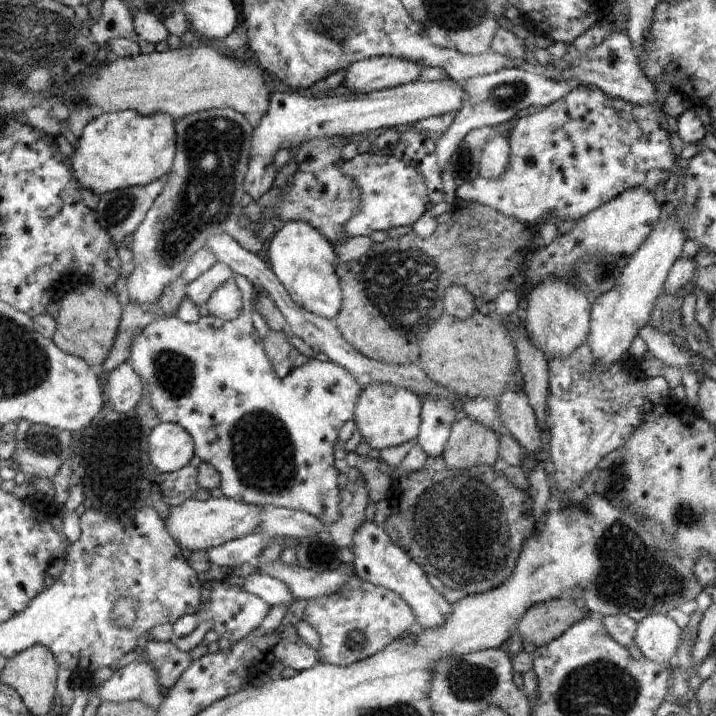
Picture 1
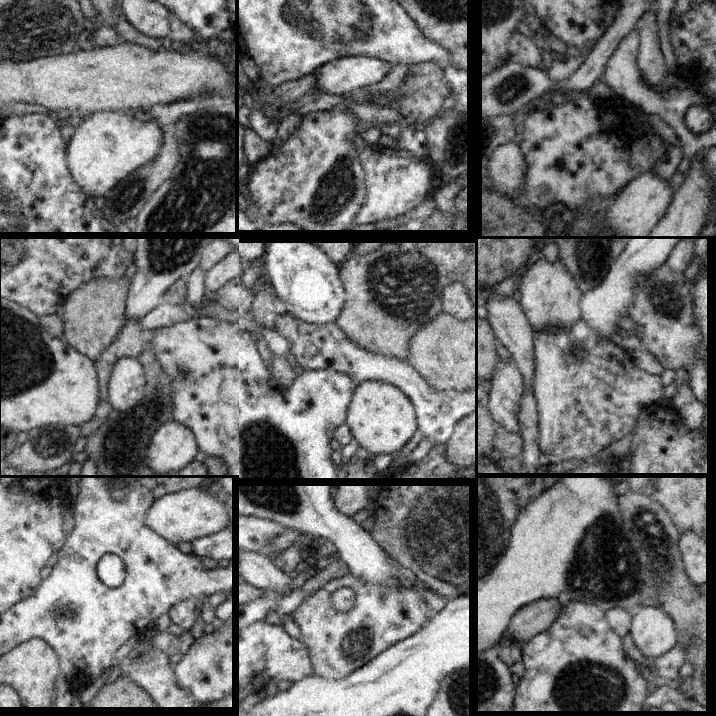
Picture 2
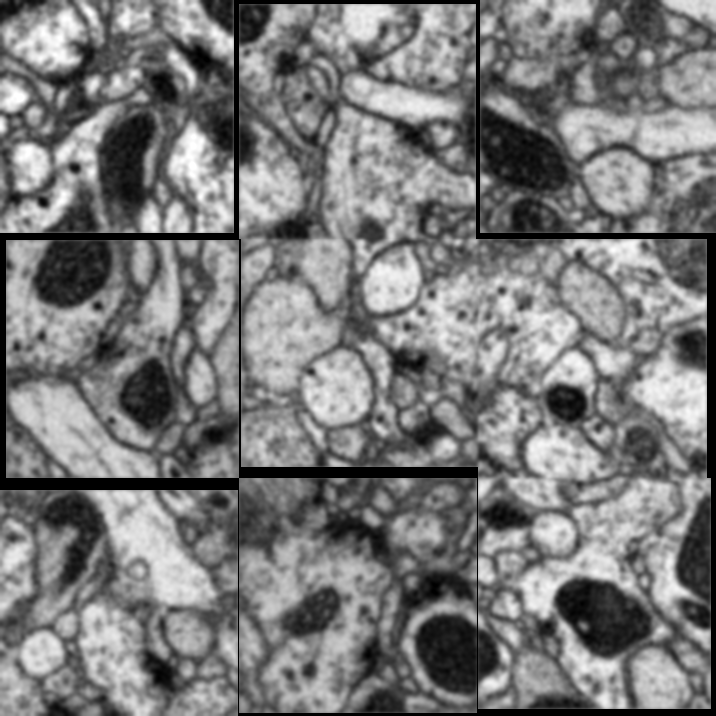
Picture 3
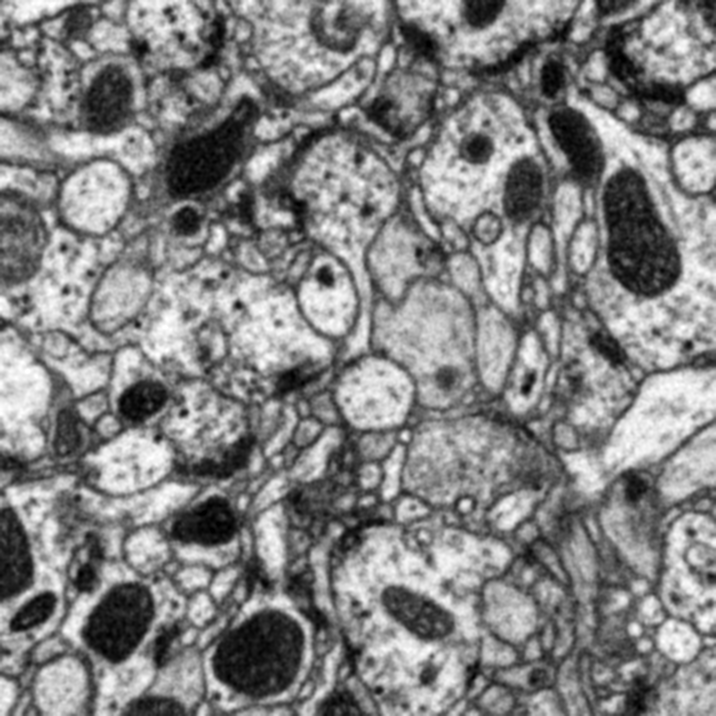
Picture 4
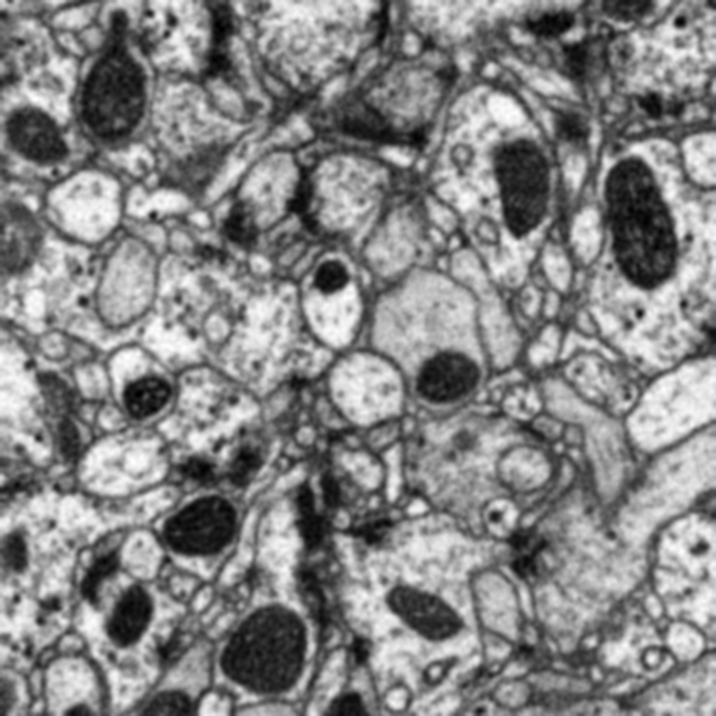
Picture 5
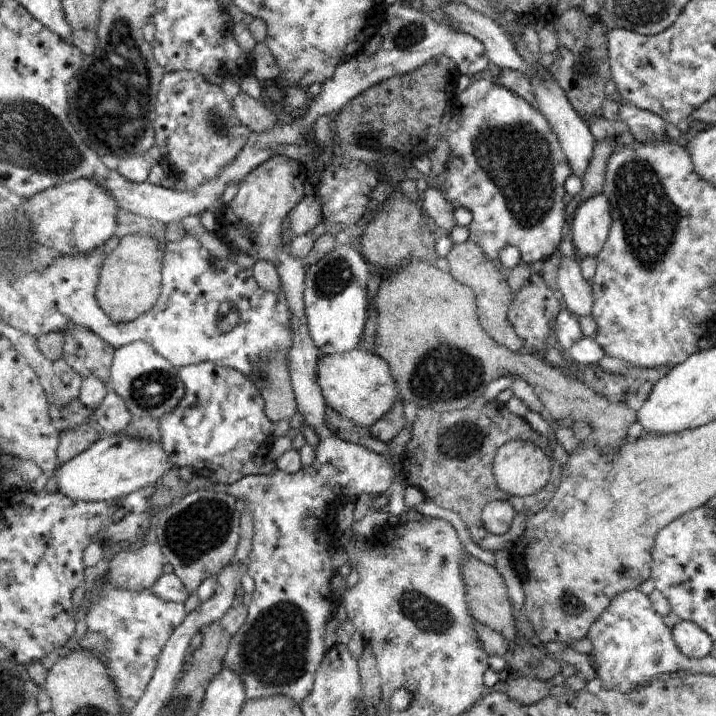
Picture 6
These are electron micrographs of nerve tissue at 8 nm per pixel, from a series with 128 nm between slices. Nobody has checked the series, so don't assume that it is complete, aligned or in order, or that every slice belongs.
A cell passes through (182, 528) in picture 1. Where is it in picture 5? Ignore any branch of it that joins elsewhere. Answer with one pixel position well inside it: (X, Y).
(142, 554)

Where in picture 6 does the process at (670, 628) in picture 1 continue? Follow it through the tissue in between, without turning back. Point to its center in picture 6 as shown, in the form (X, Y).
(693, 641)

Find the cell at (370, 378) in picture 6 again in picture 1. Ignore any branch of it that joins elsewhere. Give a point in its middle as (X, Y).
(388, 415)

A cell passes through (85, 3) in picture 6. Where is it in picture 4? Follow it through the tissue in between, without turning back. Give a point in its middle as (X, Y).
(75, 24)

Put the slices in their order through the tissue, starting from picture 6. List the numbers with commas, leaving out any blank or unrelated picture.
6, 5, 4, 3, 2, 1

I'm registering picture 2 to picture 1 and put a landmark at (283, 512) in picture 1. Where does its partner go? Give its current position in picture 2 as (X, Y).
(274, 520)

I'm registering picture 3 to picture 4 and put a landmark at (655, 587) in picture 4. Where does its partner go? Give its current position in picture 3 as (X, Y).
(59, 600)

